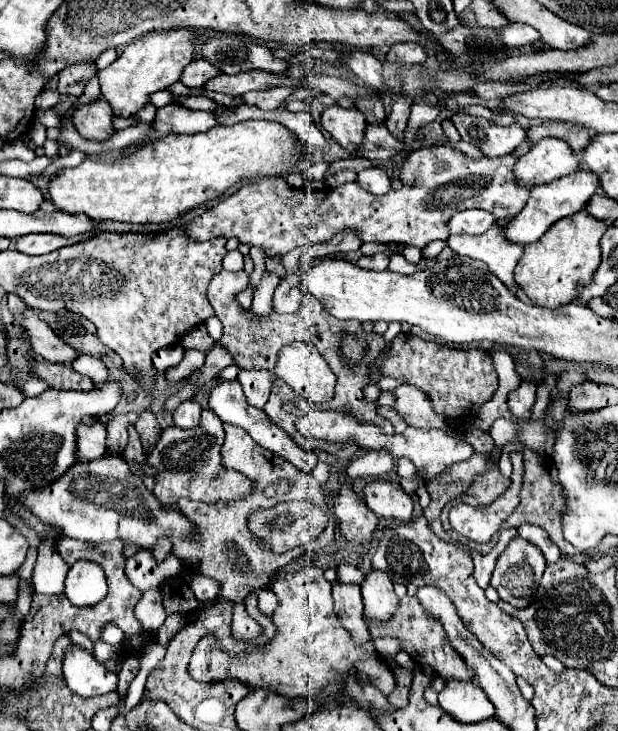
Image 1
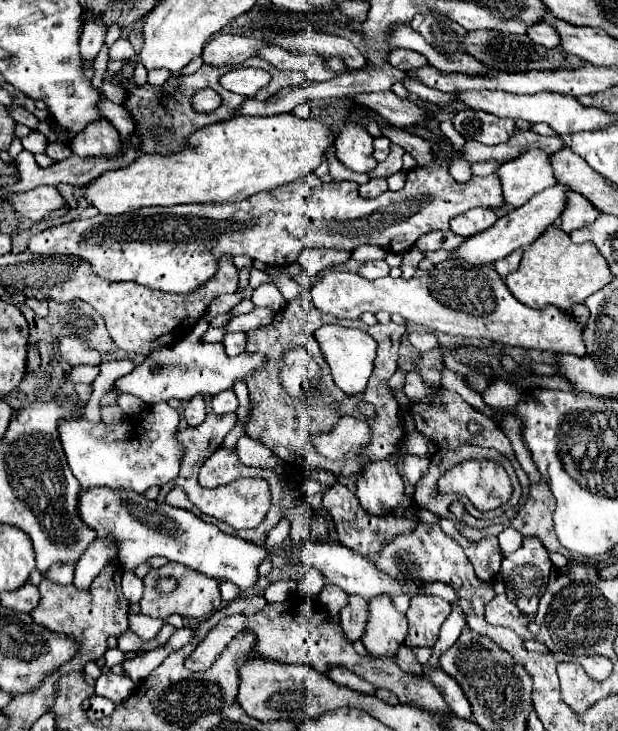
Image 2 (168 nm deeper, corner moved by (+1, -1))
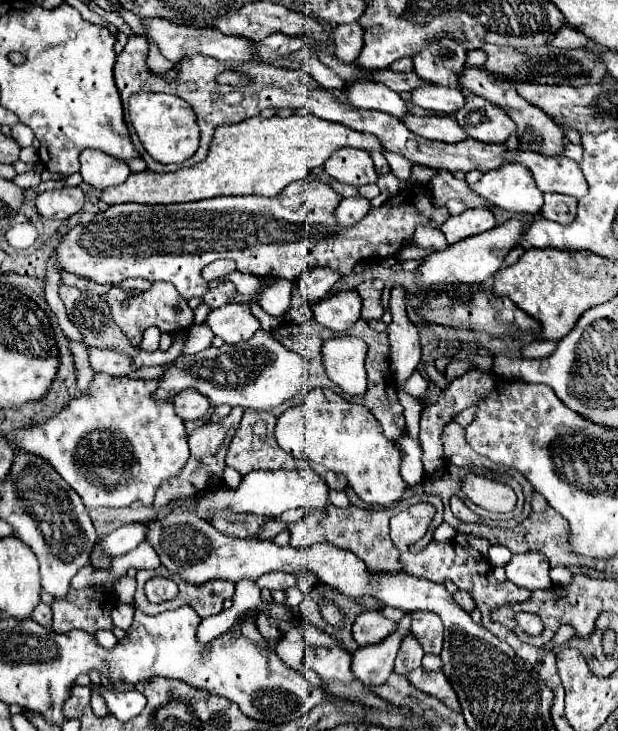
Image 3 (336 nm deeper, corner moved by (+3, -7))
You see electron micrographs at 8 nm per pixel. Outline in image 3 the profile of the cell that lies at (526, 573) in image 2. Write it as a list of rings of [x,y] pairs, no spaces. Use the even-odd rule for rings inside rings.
[[[529,550],[525,554],[515,554],[511,562],[505,566],[507,580],[525,590],[551,588],[553,582],[549,578],[549,560],[537,550]]]

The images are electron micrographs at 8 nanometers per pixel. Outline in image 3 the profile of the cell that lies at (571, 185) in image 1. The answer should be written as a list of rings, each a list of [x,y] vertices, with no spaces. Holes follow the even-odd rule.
[[[511,218],[493,230],[487,230],[485,234],[477,234],[473,238],[465,238],[457,244],[451,244],[447,250],[433,252],[425,258],[425,262],[417,270],[417,284],[419,286],[433,286],[433,284],[455,284],[455,282],[467,282],[467,284],[481,284],[485,278],[493,276],[499,268],[505,256],[521,244],[525,230],[529,224],[525,220]]]

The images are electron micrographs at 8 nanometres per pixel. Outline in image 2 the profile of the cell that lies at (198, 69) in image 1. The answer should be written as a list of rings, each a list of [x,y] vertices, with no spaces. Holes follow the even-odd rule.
[[[221,34],[213,40],[209,40],[203,48],[203,62],[211,62],[213,66],[223,64],[241,64],[247,58],[255,56],[261,48],[265,48],[265,40],[257,40],[253,36],[233,36],[233,34]]]

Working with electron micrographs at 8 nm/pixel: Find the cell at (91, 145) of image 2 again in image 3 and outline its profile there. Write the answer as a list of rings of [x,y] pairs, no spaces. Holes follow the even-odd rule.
[[[83,150],[79,160],[81,160],[79,172],[83,176],[83,182],[91,184],[97,190],[117,186],[117,184],[125,182],[127,176],[131,174],[127,162],[101,154],[99,150]]]

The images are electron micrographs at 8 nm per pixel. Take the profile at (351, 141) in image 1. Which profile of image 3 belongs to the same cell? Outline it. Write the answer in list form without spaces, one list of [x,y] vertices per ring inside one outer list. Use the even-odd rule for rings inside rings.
[[[341,148],[325,162],[325,172],[335,180],[351,186],[377,182],[377,172],[369,152],[357,148]]]

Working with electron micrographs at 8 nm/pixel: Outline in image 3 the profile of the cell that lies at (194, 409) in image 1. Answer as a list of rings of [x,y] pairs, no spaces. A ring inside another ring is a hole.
[[[183,390],[181,394],[177,394],[177,398],[173,398],[173,404],[175,404],[175,412],[189,422],[201,420],[211,406],[209,400],[197,390]]]

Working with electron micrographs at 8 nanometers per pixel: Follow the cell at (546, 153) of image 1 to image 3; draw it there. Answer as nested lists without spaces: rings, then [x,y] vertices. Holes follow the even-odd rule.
[[[505,164],[489,174],[483,174],[481,180],[471,188],[507,212],[535,214],[541,210],[543,192],[537,190],[533,174],[529,174],[525,166]]]

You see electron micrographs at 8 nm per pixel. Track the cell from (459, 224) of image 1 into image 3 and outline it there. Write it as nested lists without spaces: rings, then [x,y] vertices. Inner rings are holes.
[[[469,208],[463,214],[451,216],[443,226],[441,232],[447,236],[449,244],[455,244],[463,238],[487,232],[491,228],[495,228],[495,218],[491,214],[491,210],[487,208]]]

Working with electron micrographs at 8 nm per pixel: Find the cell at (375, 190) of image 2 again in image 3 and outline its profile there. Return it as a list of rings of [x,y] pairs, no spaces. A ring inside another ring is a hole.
[[[357,194],[353,198],[343,198],[343,202],[339,204],[335,216],[337,216],[337,222],[341,222],[343,226],[353,226],[357,224],[367,212],[371,210],[371,200]]]

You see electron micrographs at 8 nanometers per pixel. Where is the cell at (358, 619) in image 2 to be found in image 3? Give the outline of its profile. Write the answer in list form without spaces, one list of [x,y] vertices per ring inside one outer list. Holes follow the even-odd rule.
[[[363,612],[353,622],[353,638],[359,646],[367,646],[383,640],[385,636],[395,632],[395,628],[397,624],[387,620],[379,612]]]

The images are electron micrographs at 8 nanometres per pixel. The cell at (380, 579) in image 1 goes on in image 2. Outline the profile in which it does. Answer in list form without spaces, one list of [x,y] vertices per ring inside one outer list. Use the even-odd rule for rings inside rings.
[[[377,596],[369,600],[369,622],[363,634],[363,646],[373,658],[395,656],[407,636],[407,618],[397,612],[391,598]]]

